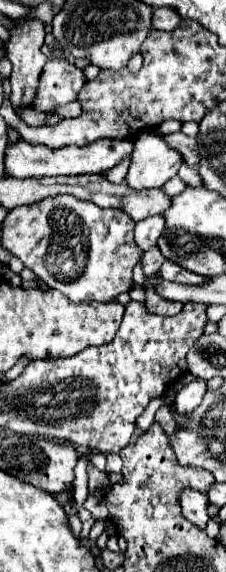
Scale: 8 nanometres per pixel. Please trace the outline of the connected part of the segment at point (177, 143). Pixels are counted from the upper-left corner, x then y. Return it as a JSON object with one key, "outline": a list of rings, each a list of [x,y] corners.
{"outline":[[[170,133],[170,135],[164,135],[162,137],[166,141],[166,145],[174,151],[178,151],[184,159],[184,163],[188,167],[196,167],[198,165],[198,147],[196,147],[196,139],[194,137],[188,137],[184,133]]]}

